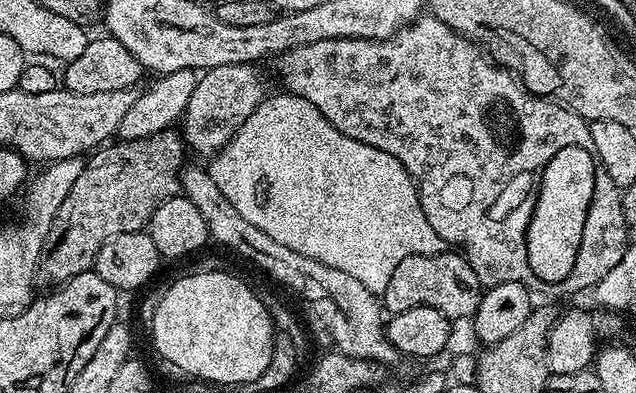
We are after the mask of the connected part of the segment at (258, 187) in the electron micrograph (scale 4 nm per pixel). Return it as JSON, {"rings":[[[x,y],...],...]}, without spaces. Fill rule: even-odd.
{"rings":[[[287,91],[281,94],[281,97],[269,96],[264,100],[252,112],[250,119],[242,123],[242,127],[232,136],[230,143],[226,143],[224,150],[210,161],[210,172],[214,183],[218,183],[218,191],[222,191],[226,199],[230,199],[230,203],[238,210],[238,215],[242,215],[242,219],[254,223],[258,231],[266,231],[270,239],[278,239],[278,243],[286,243],[286,247],[310,259],[318,259],[318,263],[326,263],[326,267],[338,267],[338,271],[354,275],[354,279],[358,279],[362,287],[377,295],[384,294],[386,283],[390,283],[390,275],[394,275],[394,267],[398,267],[402,259],[410,255],[445,252],[443,239],[438,235],[438,231],[434,231],[434,227],[430,227],[430,219],[426,219],[422,211],[420,196],[416,193],[416,185],[412,182],[411,175],[406,171],[406,167],[402,167],[402,163],[398,163],[398,159],[394,159],[394,155],[386,155],[386,151],[378,151],[378,147],[370,147],[366,143],[358,143],[358,139],[350,139],[350,135],[342,135],[342,131],[338,131],[338,127],[334,127],[334,123],[330,123],[330,119],[326,119],[326,115],[318,111],[318,107],[314,107],[314,103],[295,97],[293,93]]]}

